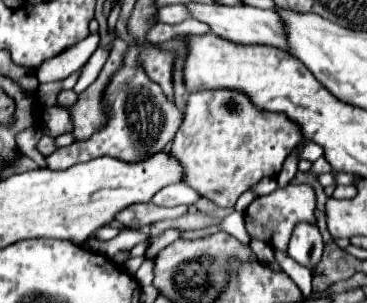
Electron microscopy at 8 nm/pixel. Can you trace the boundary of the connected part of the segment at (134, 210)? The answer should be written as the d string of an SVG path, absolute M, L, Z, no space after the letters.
M137 203L131 205L127 209L123 209L115 221L125 225L125 227L133 227L133 229L141 229L145 225L151 225L155 221L163 221L163 219L177 219L181 215L185 215L189 211L187 205L183 207L157 207L153 203Z

